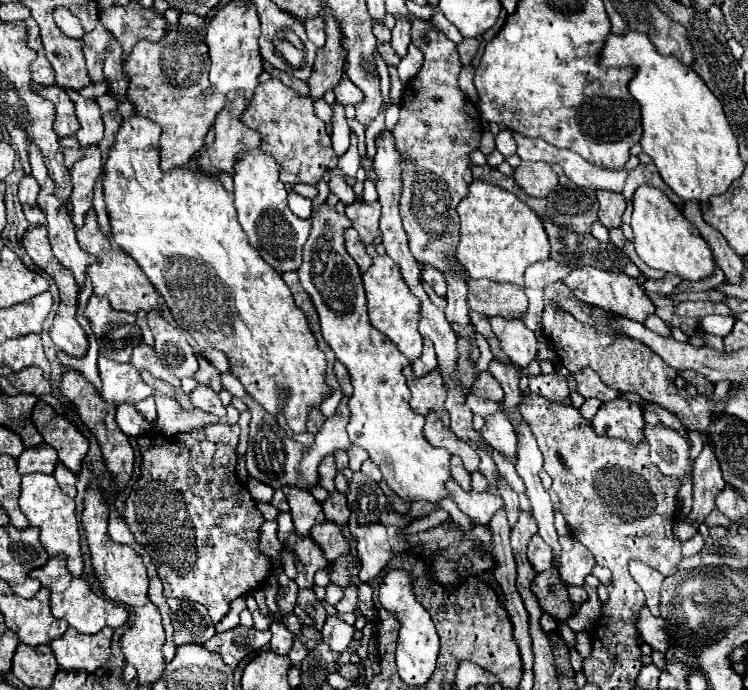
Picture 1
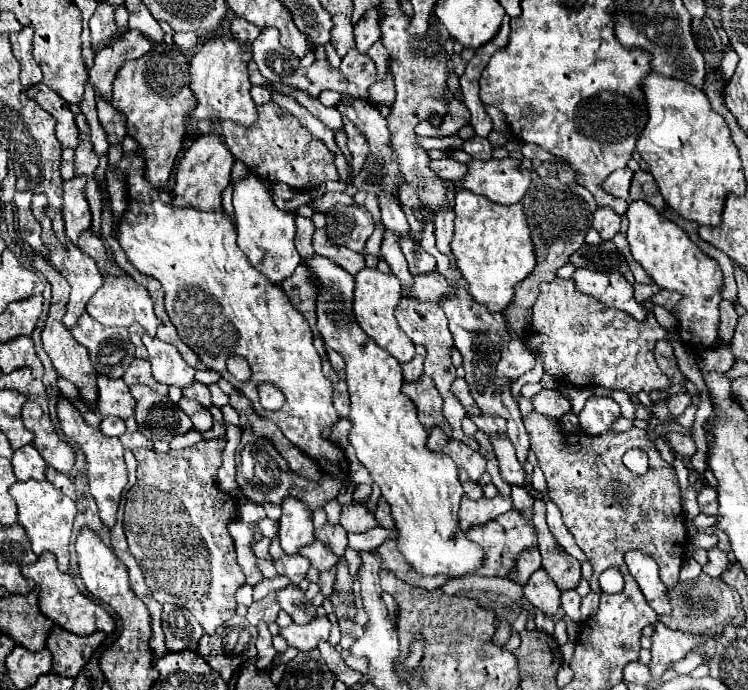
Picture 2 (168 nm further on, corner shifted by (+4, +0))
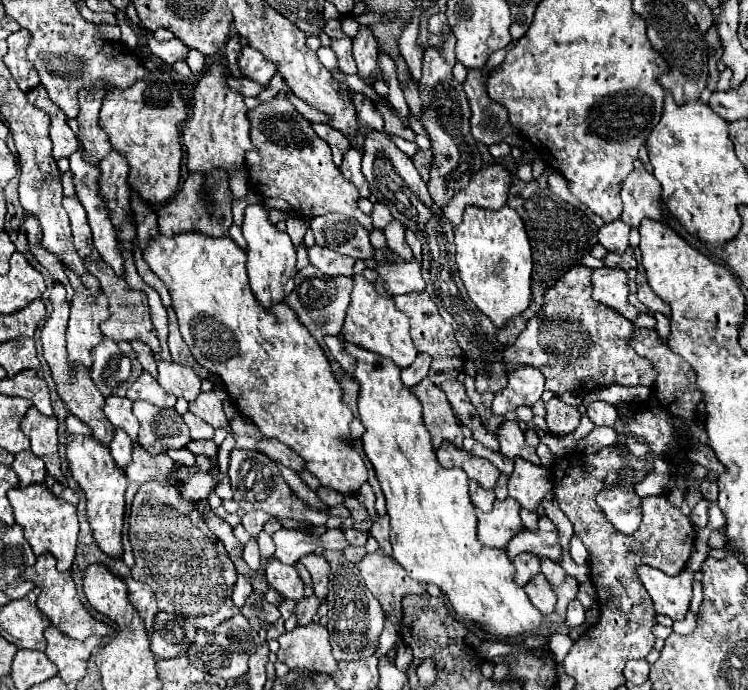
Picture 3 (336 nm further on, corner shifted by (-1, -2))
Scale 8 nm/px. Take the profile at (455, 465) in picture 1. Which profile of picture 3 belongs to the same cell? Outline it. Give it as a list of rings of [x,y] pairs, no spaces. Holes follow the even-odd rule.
[[[470,482],[470,500],[476,508],[480,508],[482,512],[488,512],[496,500],[494,490],[482,490],[476,482]]]

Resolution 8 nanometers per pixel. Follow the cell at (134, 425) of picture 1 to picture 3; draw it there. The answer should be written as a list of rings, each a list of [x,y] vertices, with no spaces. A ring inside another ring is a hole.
[[[124,430],[114,432],[114,438],[110,442],[110,452],[116,460],[116,466],[126,470],[126,466],[132,462],[132,442]]]

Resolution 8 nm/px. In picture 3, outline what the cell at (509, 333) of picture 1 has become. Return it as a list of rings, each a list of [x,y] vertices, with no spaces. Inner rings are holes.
[[[518,368],[508,374],[508,384],[504,390],[494,394],[492,412],[496,416],[504,416],[514,412],[518,406],[532,406],[540,400],[544,392],[544,376],[536,368]]]

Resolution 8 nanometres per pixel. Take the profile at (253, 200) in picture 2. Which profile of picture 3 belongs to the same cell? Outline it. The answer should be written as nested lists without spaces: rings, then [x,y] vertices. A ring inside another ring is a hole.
[[[250,204],[244,212],[242,232],[248,242],[248,278],[252,294],[258,298],[258,304],[268,310],[270,306],[282,302],[294,290],[296,278],[296,250],[286,232],[278,232],[274,224],[266,218],[268,208],[264,204]]]

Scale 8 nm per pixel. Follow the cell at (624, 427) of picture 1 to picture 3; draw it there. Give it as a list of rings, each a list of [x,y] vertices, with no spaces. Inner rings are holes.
[[[592,402],[592,404],[588,404],[586,414],[590,416],[590,420],[596,426],[614,426],[614,422],[618,418],[616,406],[612,406],[608,402]]]

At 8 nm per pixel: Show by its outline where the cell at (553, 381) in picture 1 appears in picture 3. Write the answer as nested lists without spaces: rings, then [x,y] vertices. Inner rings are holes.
[[[554,396],[550,402],[546,402],[546,422],[556,436],[566,436],[578,428],[580,412]]]

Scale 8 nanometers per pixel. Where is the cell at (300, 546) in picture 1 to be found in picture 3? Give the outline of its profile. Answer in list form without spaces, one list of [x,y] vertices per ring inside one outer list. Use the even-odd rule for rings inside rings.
[[[270,558],[270,562],[268,562],[266,580],[268,580],[270,588],[278,590],[284,598],[298,600],[298,598],[304,596],[304,594],[302,594],[304,582],[300,580],[296,568],[294,568],[294,566],[286,566],[286,564],[278,562],[276,558]]]

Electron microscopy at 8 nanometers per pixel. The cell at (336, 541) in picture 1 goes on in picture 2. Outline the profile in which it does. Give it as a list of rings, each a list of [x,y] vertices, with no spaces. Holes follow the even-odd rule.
[[[315,540],[313,544],[301,548],[299,554],[305,556],[305,558],[307,558],[317,570],[321,570],[321,572],[323,572],[323,570],[329,570],[329,568],[337,562],[337,556],[335,556],[325,544],[321,544],[319,540]]]

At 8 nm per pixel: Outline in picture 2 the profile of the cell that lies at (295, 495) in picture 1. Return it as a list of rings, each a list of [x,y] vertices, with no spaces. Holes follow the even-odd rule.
[[[285,498],[283,514],[279,518],[279,540],[281,548],[289,554],[295,554],[301,546],[311,544],[315,540],[313,512],[307,504],[297,498]]]

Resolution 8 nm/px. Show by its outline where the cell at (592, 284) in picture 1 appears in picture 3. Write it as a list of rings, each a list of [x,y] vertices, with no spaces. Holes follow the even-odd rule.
[[[598,268],[592,274],[592,298],[600,304],[606,304],[620,312],[624,318],[628,318],[636,328],[648,328],[652,330],[656,326],[656,320],[652,314],[638,312],[628,302],[628,278],[626,272],[620,268]]]

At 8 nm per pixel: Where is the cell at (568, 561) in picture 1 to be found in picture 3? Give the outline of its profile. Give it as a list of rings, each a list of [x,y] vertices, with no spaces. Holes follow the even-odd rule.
[[[542,558],[540,566],[542,566],[542,574],[546,576],[546,580],[550,582],[552,590],[558,596],[556,614],[564,616],[568,602],[572,602],[576,598],[576,594],[578,594],[578,580],[572,578],[570,574],[566,574],[564,568],[558,562],[552,562],[548,558]]]

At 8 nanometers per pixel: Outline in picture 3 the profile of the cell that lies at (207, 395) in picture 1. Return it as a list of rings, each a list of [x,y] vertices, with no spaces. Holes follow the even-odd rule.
[[[192,412],[182,416],[186,426],[190,428],[190,440],[212,440],[214,438],[214,428],[210,424],[206,424],[202,418],[194,416]]]

